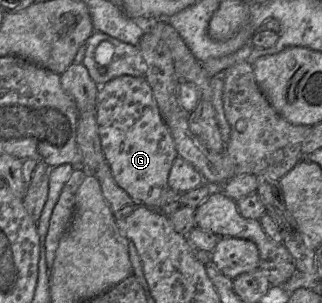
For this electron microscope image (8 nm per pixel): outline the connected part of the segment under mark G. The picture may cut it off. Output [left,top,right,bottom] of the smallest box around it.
[96,75,180,209]

